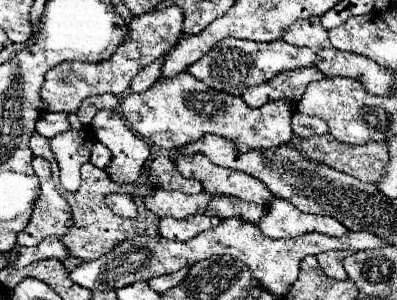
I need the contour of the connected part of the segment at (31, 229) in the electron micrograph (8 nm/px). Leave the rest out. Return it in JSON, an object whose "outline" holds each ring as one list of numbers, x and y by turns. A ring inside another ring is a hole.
{"outline":[[35,157,33,169,41,181,41,195,35,199,33,215,29,225,19,233,17,245,39,245,45,237,63,237,69,231,71,215,69,205,59,195,53,179,51,179,51,165,49,161]]}

